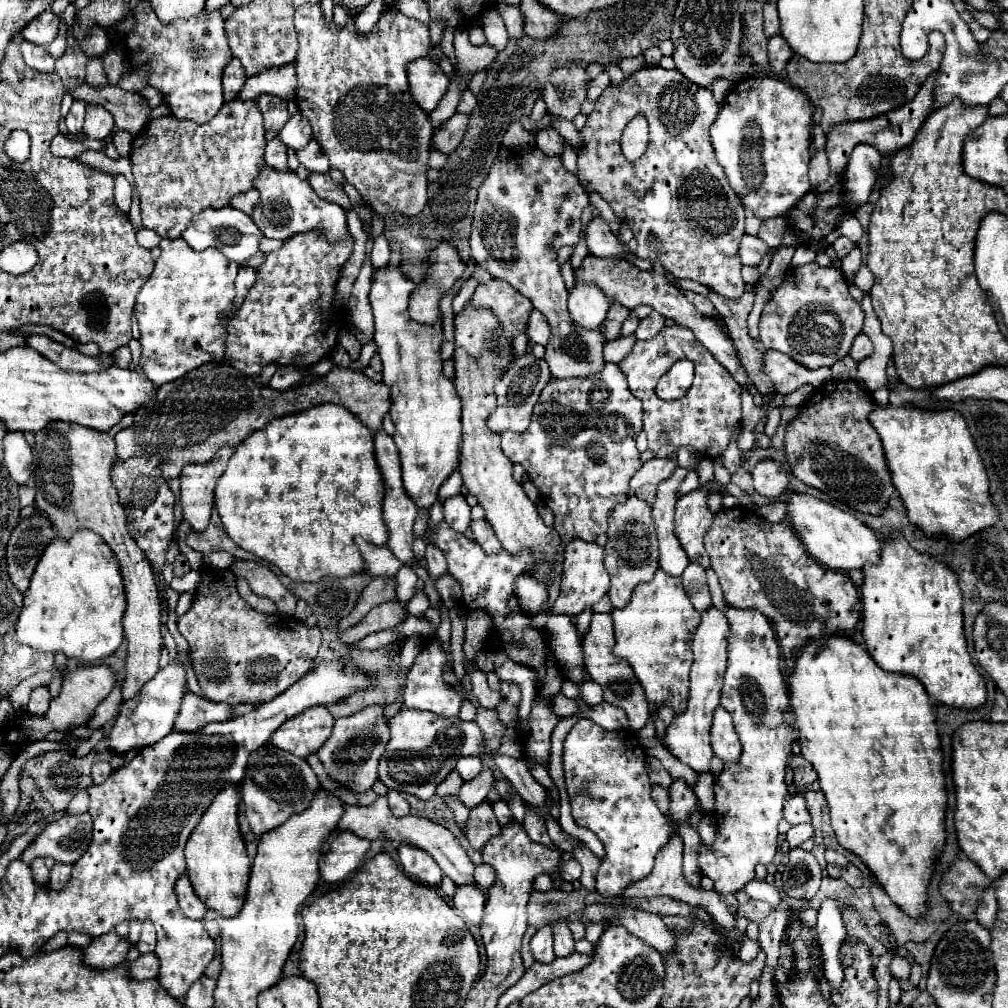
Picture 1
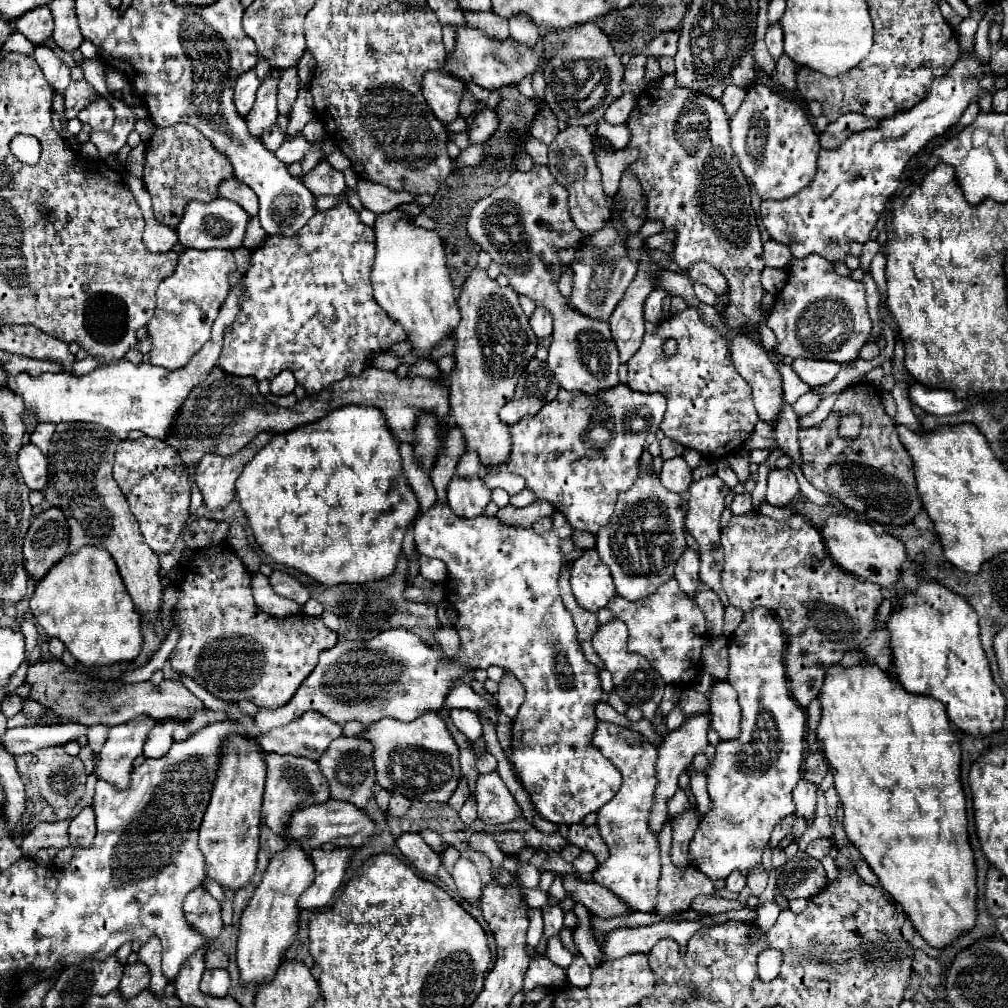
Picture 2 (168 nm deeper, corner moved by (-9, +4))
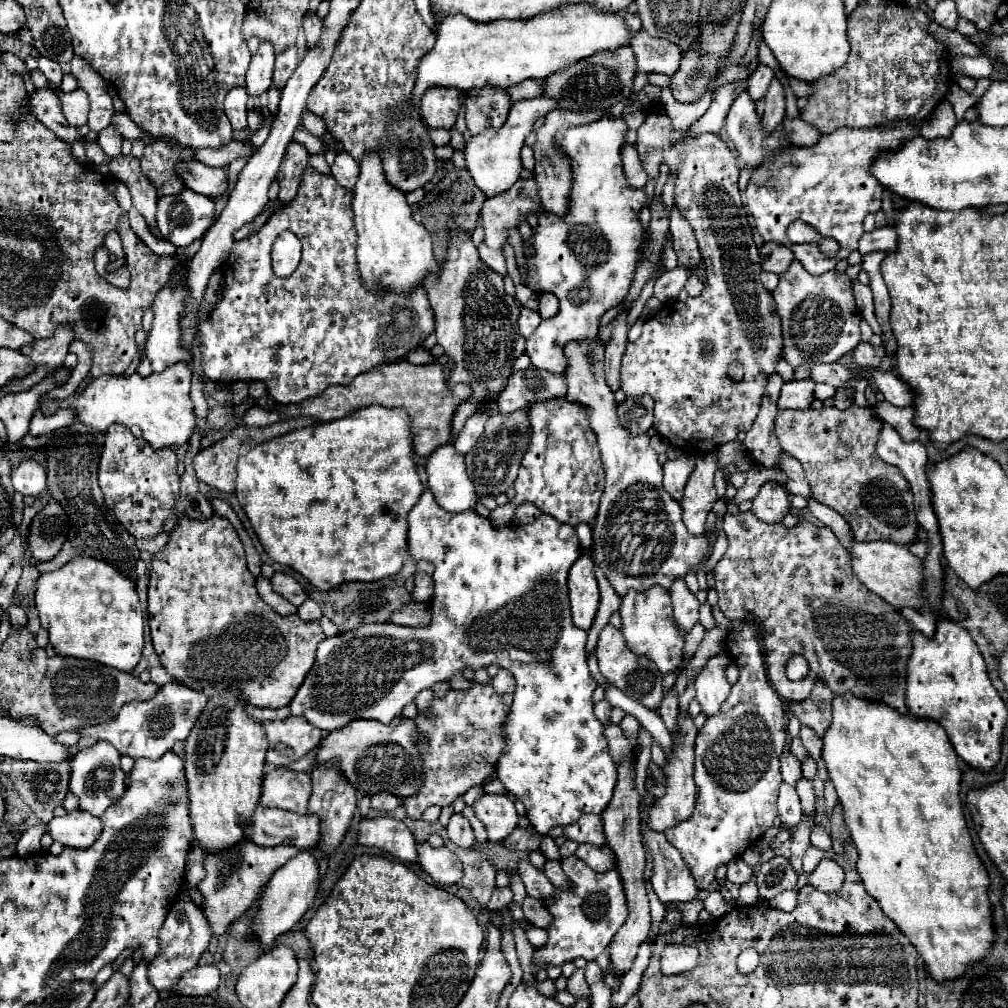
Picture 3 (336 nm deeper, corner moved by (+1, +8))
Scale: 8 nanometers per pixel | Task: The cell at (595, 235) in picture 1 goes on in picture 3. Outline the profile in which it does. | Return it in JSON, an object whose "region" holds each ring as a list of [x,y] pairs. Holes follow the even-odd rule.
{"region":[[[554,109],[552,113],[546,115],[546,123],[542,129],[538,129],[538,139],[534,145],[534,157],[536,157],[536,167],[534,167],[534,177],[538,181],[538,191],[540,191],[540,199],[542,205],[558,215],[564,217],[564,213],[568,213],[568,203],[570,203],[570,191],[572,191],[572,167],[570,161],[566,157],[566,153],[562,149],[558,149],[554,145],[554,137],[558,131],[562,129],[570,129],[570,127],[578,127],[578,125],[588,125],[592,121],[598,121],[602,117],[604,109],[594,109],[588,113],[570,113],[570,111],[562,111],[562,109]]]}

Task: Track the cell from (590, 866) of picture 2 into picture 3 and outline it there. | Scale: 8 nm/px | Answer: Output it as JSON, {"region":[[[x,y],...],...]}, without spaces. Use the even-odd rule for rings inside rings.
{"region":[[[582,843],[578,849],[576,849],[576,857],[580,861],[584,861],[588,867],[592,867],[594,871],[602,873],[602,871],[608,871],[616,865],[616,857],[614,857],[614,851],[610,847],[594,847],[594,845],[586,845]]]}

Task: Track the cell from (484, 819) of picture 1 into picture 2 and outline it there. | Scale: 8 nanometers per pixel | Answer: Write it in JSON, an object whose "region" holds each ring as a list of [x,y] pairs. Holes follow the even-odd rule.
{"region":[[[506,831],[506,833],[496,833],[494,835],[498,847],[506,853],[506,855],[518,855],[524,847],[526,847],[526,841],[522,837],[522,833],[516,833],[516,831]]]}

